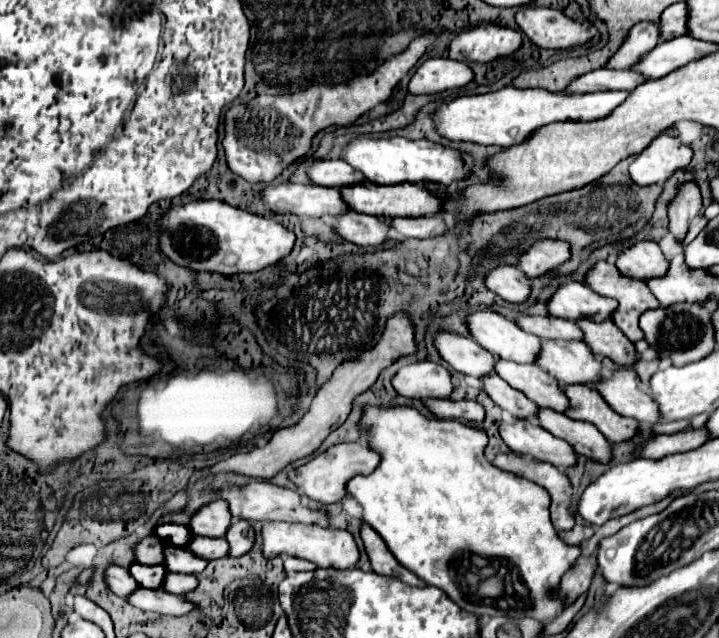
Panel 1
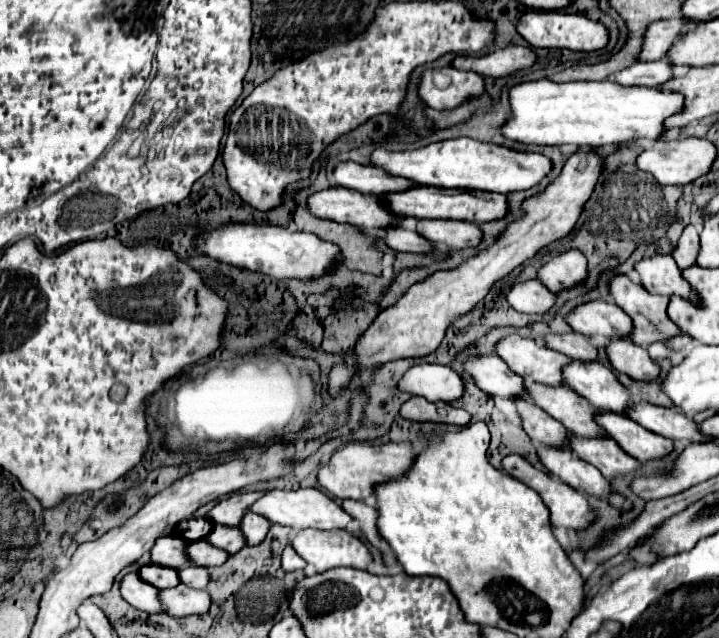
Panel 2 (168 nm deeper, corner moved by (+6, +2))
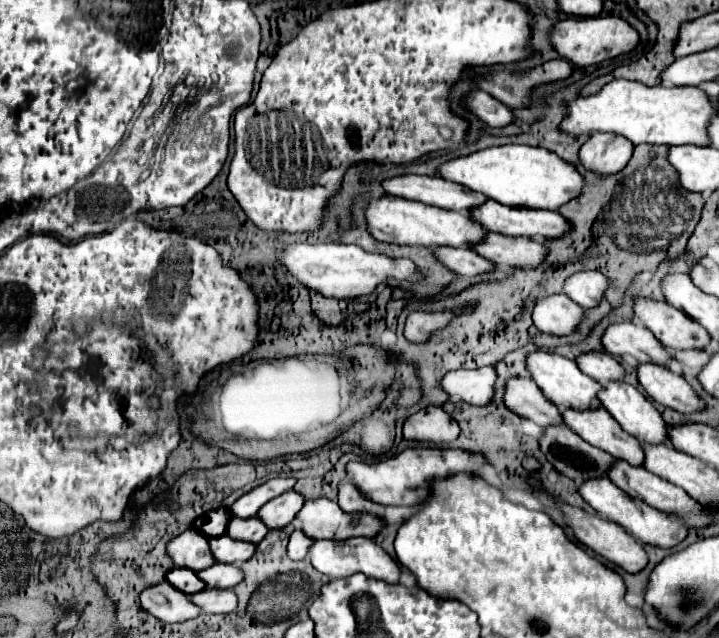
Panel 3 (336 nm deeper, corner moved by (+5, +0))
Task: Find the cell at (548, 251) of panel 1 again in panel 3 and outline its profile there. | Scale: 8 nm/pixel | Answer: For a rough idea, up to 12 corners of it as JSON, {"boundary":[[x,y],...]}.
{"boundary":[[594,270],[574,272],[564,292],[582,308],[598,306],[608,278]]}

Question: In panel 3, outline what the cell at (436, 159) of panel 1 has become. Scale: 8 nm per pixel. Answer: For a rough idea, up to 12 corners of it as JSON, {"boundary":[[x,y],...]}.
{"boundary":[[490,146],[438,176],[506,206],[556,210],[582,188],[546,148]]}

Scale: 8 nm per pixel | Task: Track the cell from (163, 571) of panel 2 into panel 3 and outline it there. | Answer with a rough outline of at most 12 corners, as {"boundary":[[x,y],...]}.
{"boundary":[[172,568],[166,582],[184,594],[204,588],[202,580],[186,568]]}

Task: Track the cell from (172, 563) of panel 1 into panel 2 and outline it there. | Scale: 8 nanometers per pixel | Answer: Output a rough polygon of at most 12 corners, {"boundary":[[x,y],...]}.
{"boundary":[[203,540],[187,544],[193,564],[221,566],[229,558]]}

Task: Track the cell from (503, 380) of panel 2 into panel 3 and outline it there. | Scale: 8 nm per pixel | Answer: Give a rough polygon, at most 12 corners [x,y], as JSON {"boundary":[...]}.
{"boundary":[[528,376],[504,384],[504,404],[538,426],[562,422],[560,410]]}

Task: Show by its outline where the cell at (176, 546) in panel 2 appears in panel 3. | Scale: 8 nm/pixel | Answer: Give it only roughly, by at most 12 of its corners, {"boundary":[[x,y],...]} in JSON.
{"boundary":[[186,530],[166,544],[176,568],[192,572],[216,562],[208,538]]}

